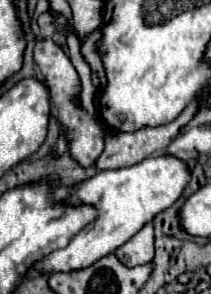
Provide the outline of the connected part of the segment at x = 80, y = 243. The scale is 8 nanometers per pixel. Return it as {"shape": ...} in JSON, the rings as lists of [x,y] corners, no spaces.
{"shape":[[[150,156],[140,160],[134,166],[128,168],[116,168],[116,170],[100,170],[96,176],[84,180],[84,184],[78,186],[74,194],[68,196],[70,204],[92,204],[98,210],[98,216],[94,222],[84,226],[72,242],[52,252],[48,258],[38,262],[34,270],[40,272],[70,272],[72,268],[86,268],[88,264],[94,264],[100,256],[106,256],[108,252],[114,252],[130,240],[144,224],[152,222],[156,214],[170,208],[182,194],[182,190],[190,182],[190,168],[184,160],[176,156]]]}

